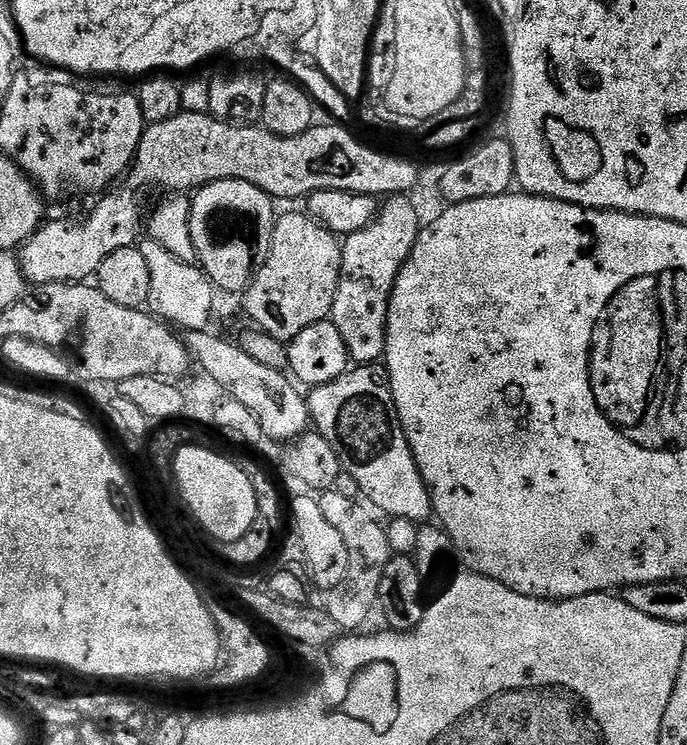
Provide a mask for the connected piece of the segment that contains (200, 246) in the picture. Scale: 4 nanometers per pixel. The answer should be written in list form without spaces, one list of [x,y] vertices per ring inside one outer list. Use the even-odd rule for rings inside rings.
[[[219,180],[218,182],[210,182],[204,188],[195,189],[191,201],[190,234],[194,238],[194,250],[199,267],[204,269],[206,275],[212,279],[213,285],[221,293],[243,293],[252,283],[258,262],[263,262],[270,254],[270,246],[278,219],[278,211],[276,212],[275,208],[277,205],[274,203],[273,197],[267,196],[263,190],[250,182]]]

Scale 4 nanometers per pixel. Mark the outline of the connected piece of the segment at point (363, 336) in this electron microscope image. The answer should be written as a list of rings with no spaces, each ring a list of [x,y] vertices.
[[[397,194],[381,205],[370,226],[343,237],[344,262],[340,271],[340,289],[334,298],[330,321],[342,334],[349,361],[353,365],[372,366],[383,361],[394,284],[410,258],[423,226],[411,197]]]

